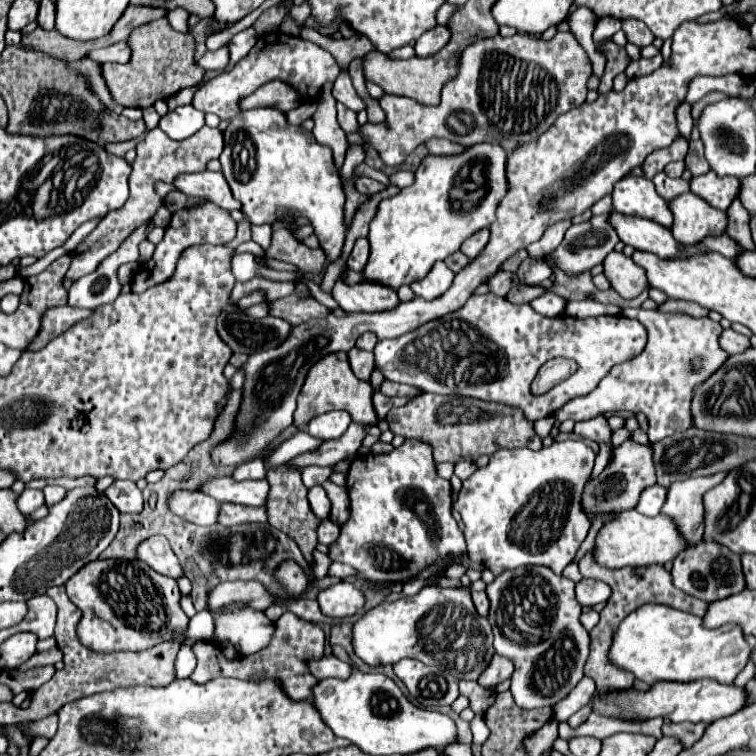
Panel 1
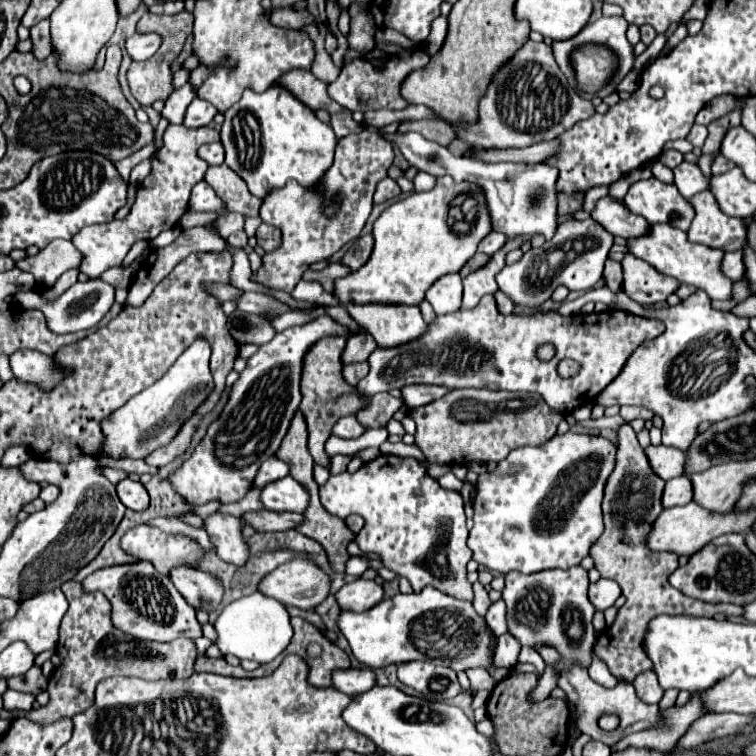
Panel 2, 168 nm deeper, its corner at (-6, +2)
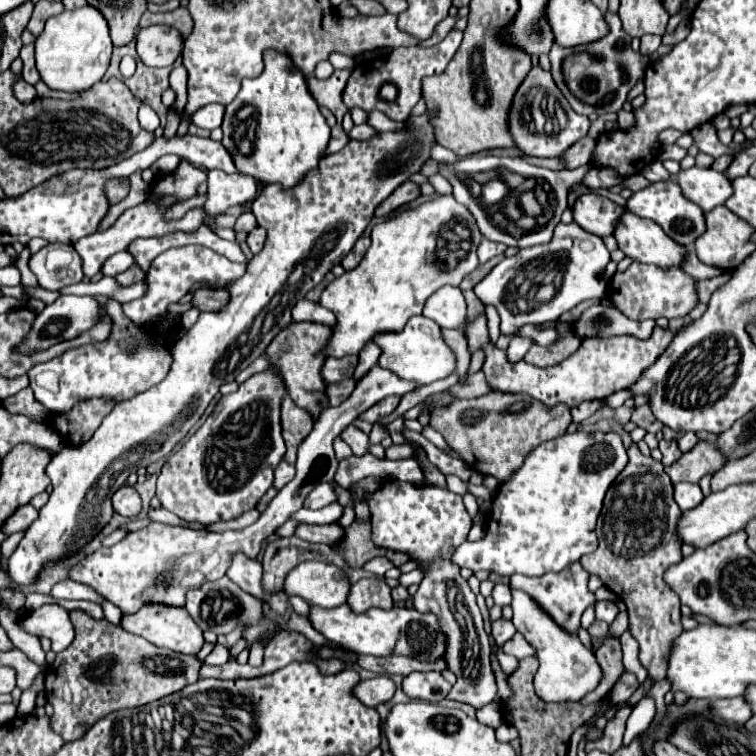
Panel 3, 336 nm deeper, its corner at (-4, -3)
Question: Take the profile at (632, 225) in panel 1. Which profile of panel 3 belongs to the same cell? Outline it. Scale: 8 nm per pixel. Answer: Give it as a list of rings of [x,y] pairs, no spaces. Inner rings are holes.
[[[597,193],[581,195],[573,205],[573,221],[579,223],[585,231],[605,237],[613,235],[615,221],[623,213],[623,207],[601,197]]]

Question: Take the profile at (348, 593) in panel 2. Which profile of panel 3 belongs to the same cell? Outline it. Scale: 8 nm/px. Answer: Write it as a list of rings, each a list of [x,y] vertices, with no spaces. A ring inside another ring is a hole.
[[[369,577],[353,583],[351,593],[347,603],[355,613],[365,613],[371,607],[381,607],[381,609],[391,609],[393,607],[393,597],[391,597],[391,587],[385,583],[383,577]]]

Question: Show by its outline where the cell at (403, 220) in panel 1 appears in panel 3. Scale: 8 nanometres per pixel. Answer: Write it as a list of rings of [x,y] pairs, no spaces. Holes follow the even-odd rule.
[[[443,195],[435,201],[427,201],[417,209],[403,211],[371,231],[371,247],[363,261],[353,269],[345,271],[341,277],[331,281],[321,293],[319,305],[333,311],[337,325],[333,325],[333,335],[325,347],[325,357],[345,357],[357,355],[369,341],[379,333],[399,333],[413,315],[421,315],[425,301],[443,285],[459,287],[465,275],[469,275],[477,265],[477,245],[481,243],[481,233],[469,209],[453,199],[453,195]],[[459,223],[467,229],[467,239],[457,239],[457,247],[469,247],[467,255],[457,263],[449,263],[445,269],[437,263],[437,247],[441,247],[443,229],[457,229]]]

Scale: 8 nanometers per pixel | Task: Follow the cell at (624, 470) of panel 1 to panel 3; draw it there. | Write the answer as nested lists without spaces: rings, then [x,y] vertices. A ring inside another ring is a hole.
[[[699,441],[689,453],[683,453],[683,457],[677,463],[665,467],[665,471],[673,479],[673,483],[681,483],[681,481],[699,483],[703,475],[717,473],[725,463],[727,463],[727,455],[721,453],[715,443]]]

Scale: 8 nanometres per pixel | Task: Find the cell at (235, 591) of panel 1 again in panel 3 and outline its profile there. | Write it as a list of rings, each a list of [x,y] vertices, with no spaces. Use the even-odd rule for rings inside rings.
[[[303,561],[285,579],[283,591],[299,595],[309,605],[337,607],[349,597],[349,577],[343,569],[321,561]]]

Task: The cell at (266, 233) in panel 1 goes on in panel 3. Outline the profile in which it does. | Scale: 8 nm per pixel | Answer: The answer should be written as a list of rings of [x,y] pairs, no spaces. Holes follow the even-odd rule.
[[[209,171],[209,197],[205,203],[205,211],[213,215],[223,215],[227,207],[239,207],[247,199],[251,199],[257,191],[255,179],[243,173],[223,173]]]

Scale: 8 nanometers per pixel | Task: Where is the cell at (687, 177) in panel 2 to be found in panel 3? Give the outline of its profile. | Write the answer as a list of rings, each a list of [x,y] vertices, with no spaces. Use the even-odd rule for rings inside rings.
[[[691,167],[679,171],[677,183],[687,195],[687,199],[695,201],[703,211],[725,205],[725,201],[733,195],[731,181],[723,173],[717,173],[713,169]]]

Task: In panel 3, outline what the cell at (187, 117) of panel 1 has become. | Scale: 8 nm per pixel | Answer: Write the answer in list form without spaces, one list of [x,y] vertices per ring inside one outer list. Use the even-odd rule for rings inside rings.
[[[221,103],[205,105],[205,107],[201,107],[201,109],[191,117],[191,121],[193,121],[197,127],[201,127],[201,129],[209,129],[209,131],[211,131],[211,129],[221,127],[223,111],[225,111],[225,107],[223,107]]]

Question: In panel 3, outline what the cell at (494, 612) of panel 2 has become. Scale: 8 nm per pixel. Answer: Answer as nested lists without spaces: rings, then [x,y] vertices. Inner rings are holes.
[[[497,619],[497,621],[493,621],[493,639],[495,639],[495,643],[497,643],[499,647],[503,647],[515,631],[517,631],[515,625],[513,625],[511,621],[507,621],[507,619]]]

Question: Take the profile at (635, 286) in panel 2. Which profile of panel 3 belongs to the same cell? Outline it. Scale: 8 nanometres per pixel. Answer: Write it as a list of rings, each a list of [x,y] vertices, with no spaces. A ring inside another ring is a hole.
[[[633,263],[627,271],[615,273],[609,281],[609,299],[615,303],[615,307],[629,319],[645,321],[645,319],[675,319],[675,317],[687,317],[691,309],[697,307],[697,281],[681,271],[681,267],[669,267],[661,269],[655,265],[645,263]]]

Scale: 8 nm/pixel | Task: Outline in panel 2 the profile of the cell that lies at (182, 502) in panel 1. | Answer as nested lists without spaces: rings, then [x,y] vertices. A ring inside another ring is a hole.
[[[219,510],[205,518],[205,530],[215,544],[217,554],[233,564],[243,564],[249,558],[245,540],[241,538],[241,520]]]

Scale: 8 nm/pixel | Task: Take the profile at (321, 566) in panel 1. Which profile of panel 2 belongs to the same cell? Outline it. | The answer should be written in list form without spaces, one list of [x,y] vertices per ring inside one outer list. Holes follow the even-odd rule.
[[[351,556],[351,560],[345,562],[345,574],[349,576],[361,576],[367,570],[367,562],[359,556]]]

